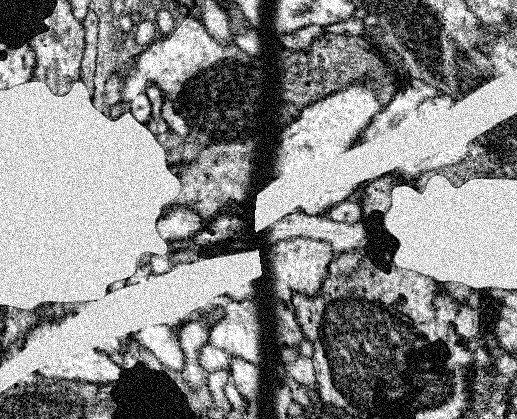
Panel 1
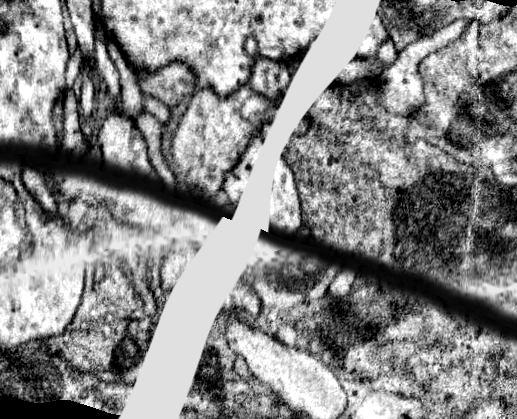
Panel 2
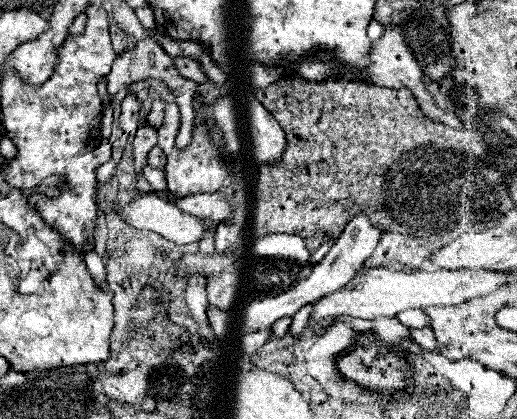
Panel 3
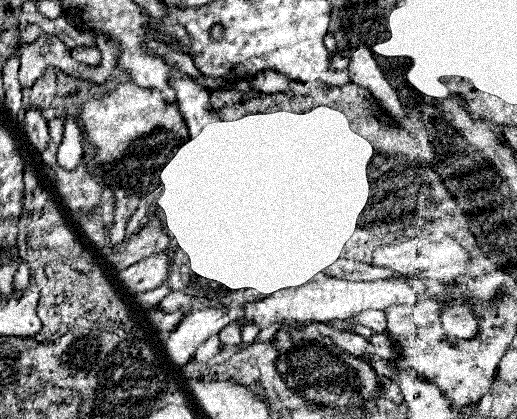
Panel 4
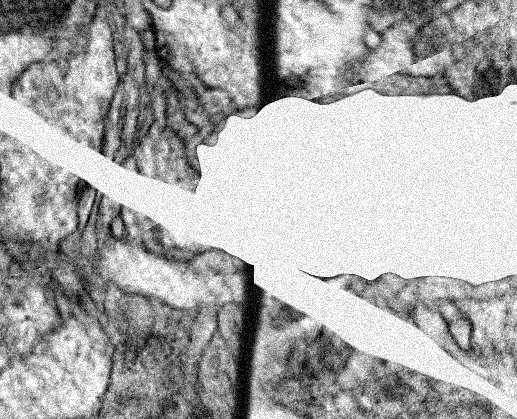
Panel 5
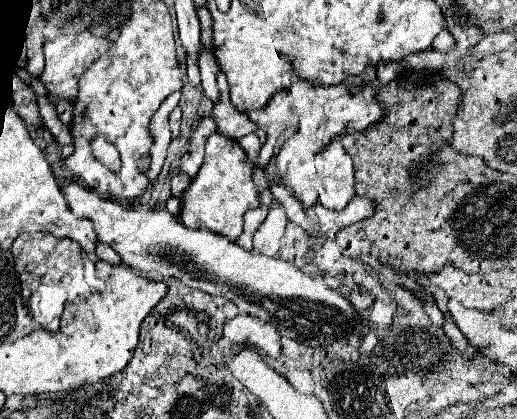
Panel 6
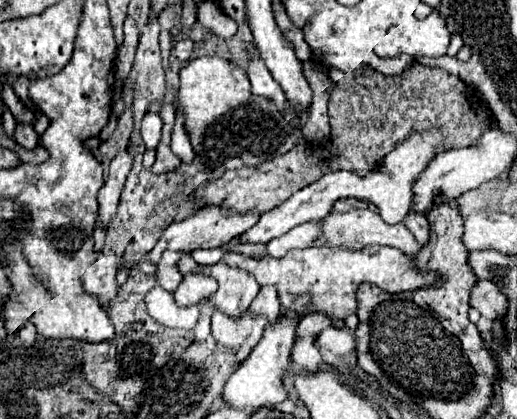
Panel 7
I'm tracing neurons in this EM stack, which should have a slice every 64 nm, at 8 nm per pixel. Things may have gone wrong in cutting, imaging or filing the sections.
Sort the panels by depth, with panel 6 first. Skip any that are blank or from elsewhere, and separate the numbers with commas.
6, 2, 5, 3, 4, 7, 1

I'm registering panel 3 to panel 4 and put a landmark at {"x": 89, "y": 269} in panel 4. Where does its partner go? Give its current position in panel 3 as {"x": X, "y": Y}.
{"x": 152, "y": 300}

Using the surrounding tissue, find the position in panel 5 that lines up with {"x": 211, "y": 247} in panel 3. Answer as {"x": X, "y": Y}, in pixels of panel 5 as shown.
{"x": 212, "y": 310}

